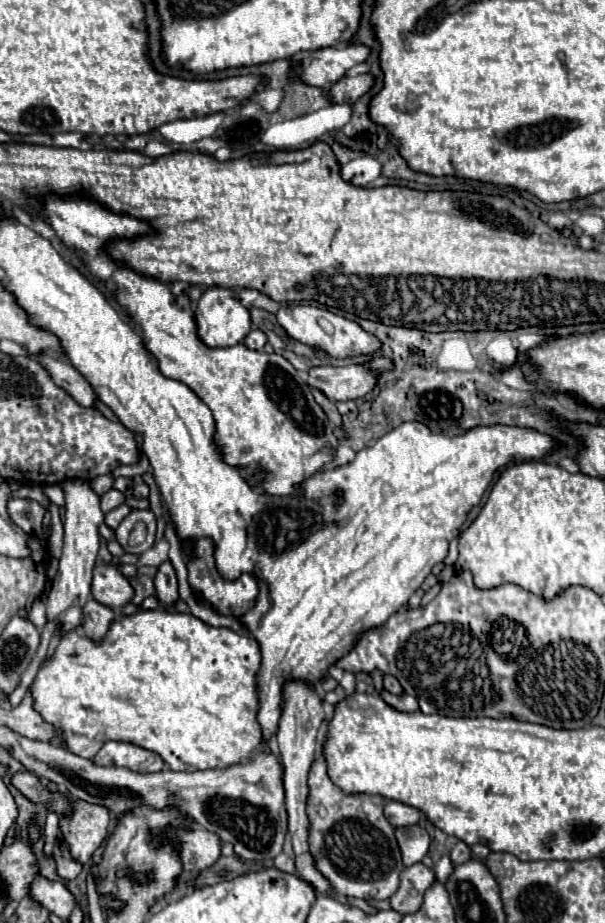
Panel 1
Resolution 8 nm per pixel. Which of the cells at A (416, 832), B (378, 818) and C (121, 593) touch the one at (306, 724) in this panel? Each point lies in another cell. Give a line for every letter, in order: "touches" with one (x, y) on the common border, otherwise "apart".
A: apart
B: touches (308, 827)
C: apart

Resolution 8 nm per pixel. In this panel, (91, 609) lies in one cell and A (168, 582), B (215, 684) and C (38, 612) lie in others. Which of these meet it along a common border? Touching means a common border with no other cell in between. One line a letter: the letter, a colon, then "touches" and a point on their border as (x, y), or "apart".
A: apart
B: touches (102, 637)
C: apart

